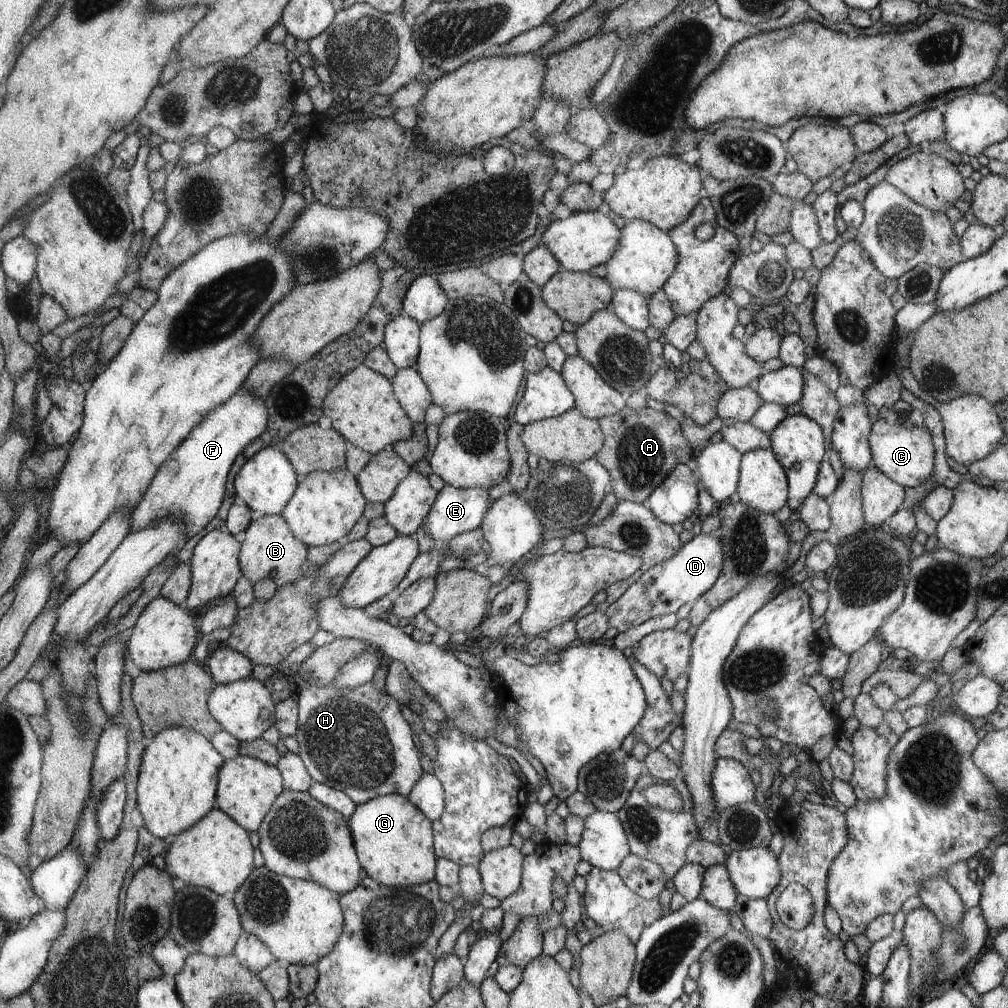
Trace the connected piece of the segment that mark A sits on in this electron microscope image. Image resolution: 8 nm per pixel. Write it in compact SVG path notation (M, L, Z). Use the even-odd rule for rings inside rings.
M626 406L620 413L600 419L599 425L605 440L595 458L611 472L612 493L619 502L643 503L663 484L676 464L687 464L692 458L693 449L682 433L681 424L664 411Z

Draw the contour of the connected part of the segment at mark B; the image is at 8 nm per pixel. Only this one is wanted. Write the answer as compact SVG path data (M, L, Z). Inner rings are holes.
M264 515L258 520L252 520L250 525L242 534L244 542L240 552L240 568L243 574L252 582L272 578L276 586L284 584L294 584L308 570L307 553L308 547L303 544L295 534L291 532L291 526L281 515Z

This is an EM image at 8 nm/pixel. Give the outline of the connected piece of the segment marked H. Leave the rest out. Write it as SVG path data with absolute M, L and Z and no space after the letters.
M372 681L356 688L299 684L295 698L299 706L298 756L313 781L346 793L357 806L383 795L410 795L424 772L412 730L391 694L378 690Z

